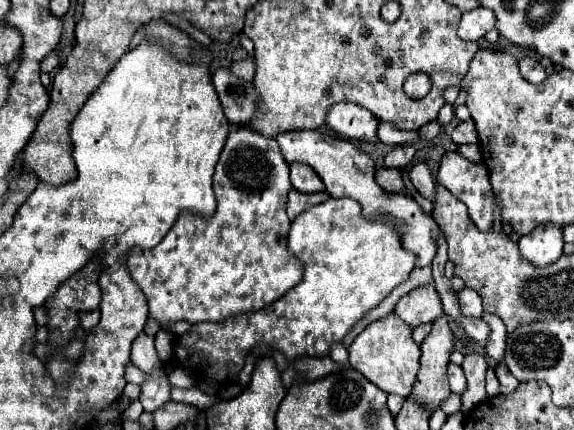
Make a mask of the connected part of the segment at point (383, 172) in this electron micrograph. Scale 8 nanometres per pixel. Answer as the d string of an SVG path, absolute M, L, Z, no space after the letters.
M380 168L380 170L376 170L376 182L386 192L402 192L404 190L402 176L394 168Z

